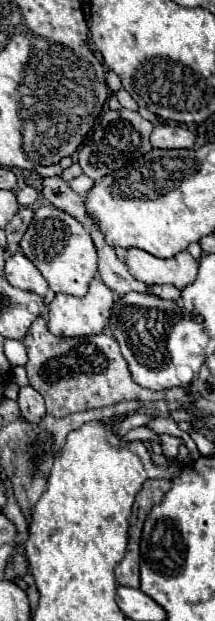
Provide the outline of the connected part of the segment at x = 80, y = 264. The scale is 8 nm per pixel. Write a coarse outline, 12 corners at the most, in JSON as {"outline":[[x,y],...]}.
{"outline":[[37,208],[21,250],[55,294],[81,298],[99,274],[85,226]]}

